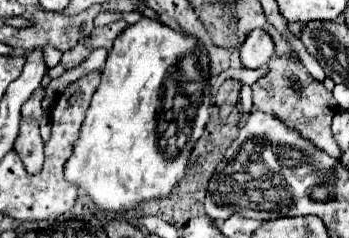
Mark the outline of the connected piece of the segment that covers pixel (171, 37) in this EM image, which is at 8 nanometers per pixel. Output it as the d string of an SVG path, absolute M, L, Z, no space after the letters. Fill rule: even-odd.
M151 18L127 26L107 56L101 84L93 94L79 140L67 160L65 178L83 188L101 210L115 214L127 212L145 200L167 196L181 182L195 140L209 120L209 78L209 54L197 36L183 34ZM177 136L185 136L185 144L179 144Z

